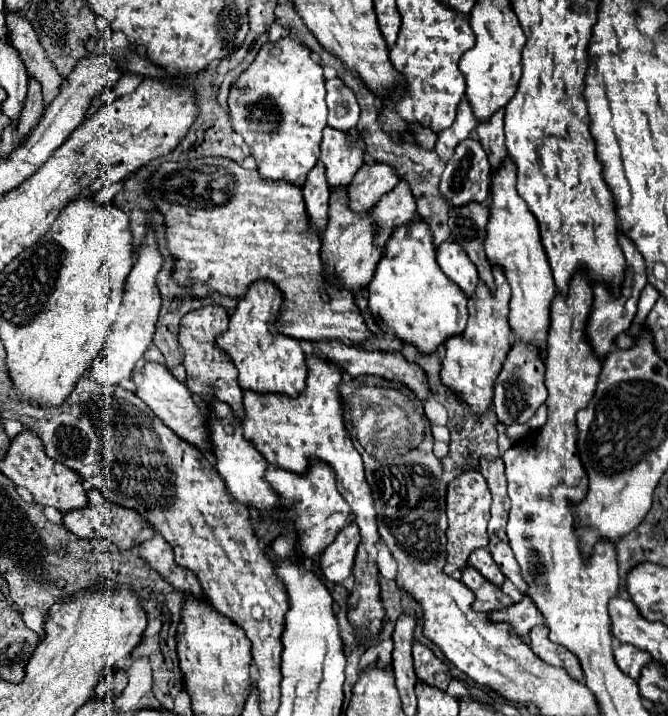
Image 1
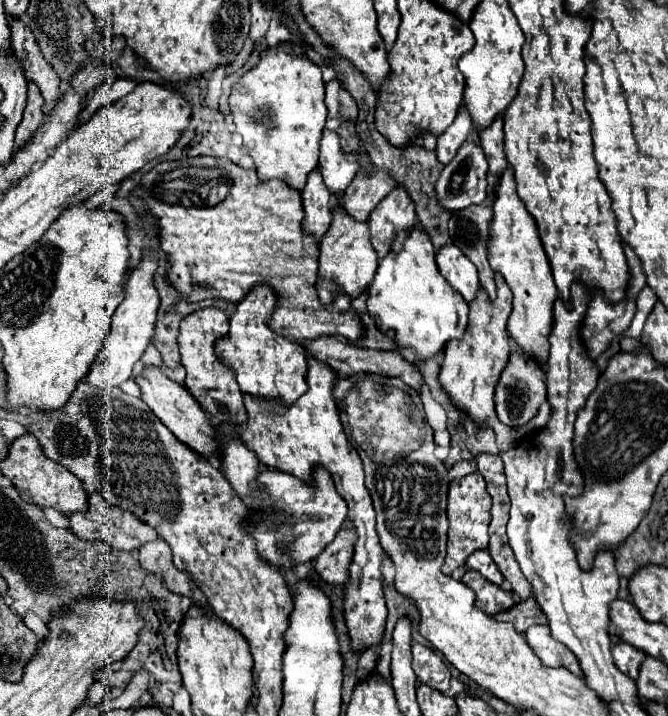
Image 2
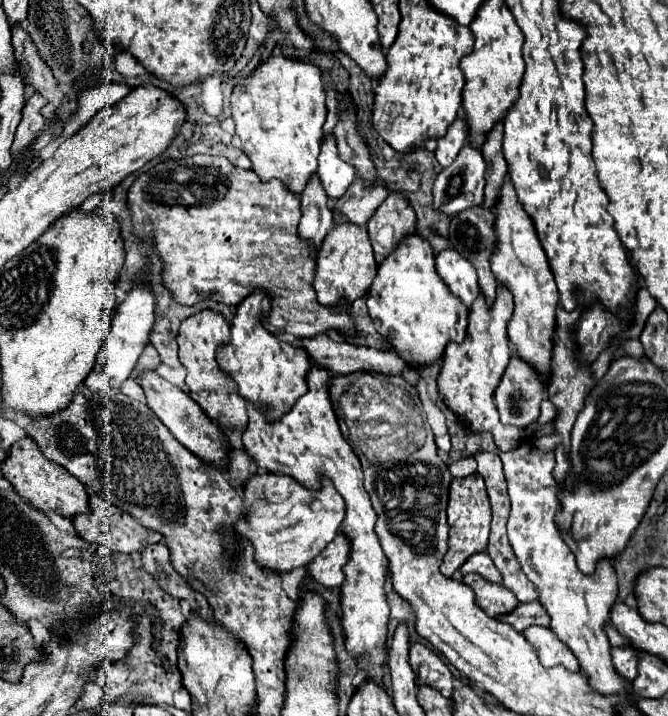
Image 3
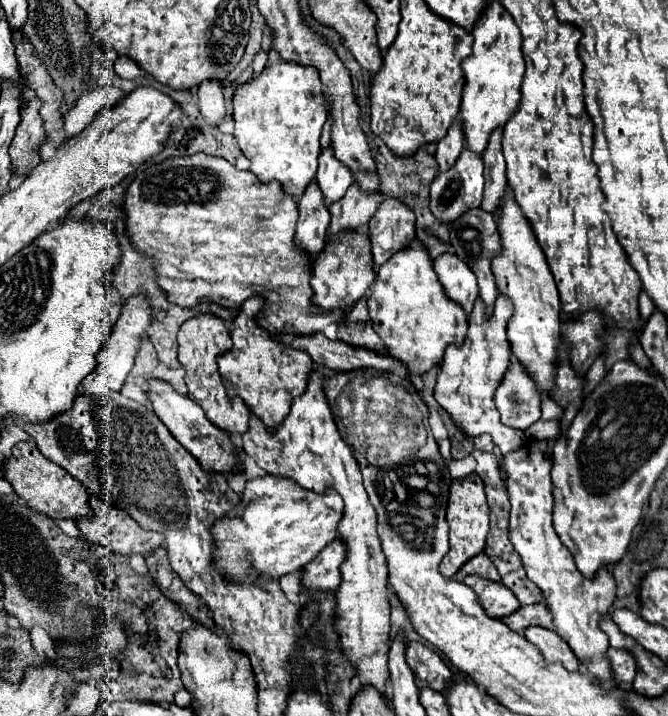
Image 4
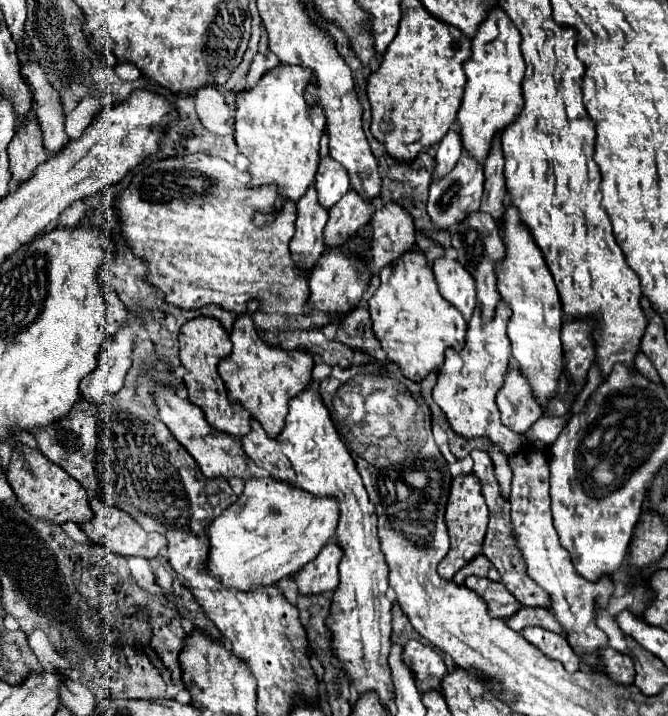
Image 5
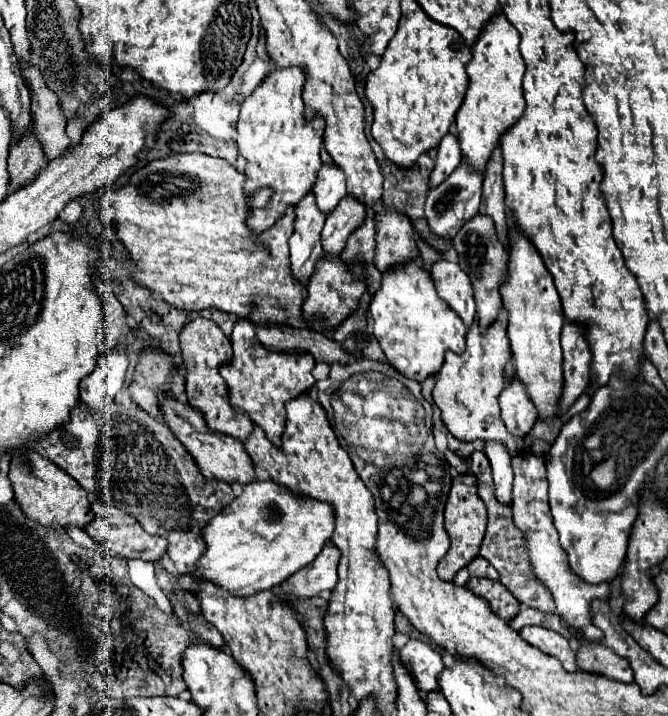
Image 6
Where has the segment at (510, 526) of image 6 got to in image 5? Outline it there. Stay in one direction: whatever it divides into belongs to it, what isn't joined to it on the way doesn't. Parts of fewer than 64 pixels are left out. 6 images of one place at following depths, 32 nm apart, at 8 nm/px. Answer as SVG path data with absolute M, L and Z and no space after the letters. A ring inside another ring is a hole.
M474 450L470 456L474 460L472 472L480 478L482 496L484 496L486 506L490 510L490 522L488 522L488 532L486 532L486 538L484 538L484 544L482 544L482 554L496 566L496 570L500 572L500 582L514 594L514 598L522 606L540 606L540 608L550 610L550 600L548 600L544 588L540 588L534 580L530 580L530 576L526 572L524 556L522 556L520 548L516 546L516 532L512 532L514 528L512 528L512 522L510 522L510 504L508 504L508 500L504 500L498 494L498 484L496 484L496 476L492 474L492 460L490 460L488 452Z

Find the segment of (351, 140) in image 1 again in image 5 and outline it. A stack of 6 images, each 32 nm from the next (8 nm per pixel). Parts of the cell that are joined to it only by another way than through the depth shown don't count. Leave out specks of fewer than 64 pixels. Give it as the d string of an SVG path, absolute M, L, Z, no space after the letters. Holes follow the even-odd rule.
M328 156L320 162L314 188L318 192L320 206L324 210L330 210L348 192L348 176L344 168L340 168L340 164Z

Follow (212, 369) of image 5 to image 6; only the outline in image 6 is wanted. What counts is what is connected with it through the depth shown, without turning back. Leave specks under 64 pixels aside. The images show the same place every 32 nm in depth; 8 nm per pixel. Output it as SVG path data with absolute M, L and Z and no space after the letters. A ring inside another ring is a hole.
M196 318L190 324L186 324L180 332L180 346L182 346L182 356L184 356L184 368L186 368L186 396L188 404L196 410L202 412L206 426L212 432L220 432L238 440L246 440L254 424L248 420L244 414L232 412L230 406L230 390L224 378L220 376L220 366L228 364L232 360L232 346L230 340L224 336L224 332L212 324L212 320Z

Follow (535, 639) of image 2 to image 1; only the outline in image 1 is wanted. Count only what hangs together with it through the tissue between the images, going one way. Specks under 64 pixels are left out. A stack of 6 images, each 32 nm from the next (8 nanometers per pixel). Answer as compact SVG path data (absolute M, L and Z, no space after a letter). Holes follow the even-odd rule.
M548 626L532 628L528 634L528 644L540 660L544 660L550 666L564 668L564 670L568 670L568 674L572 678L582 680L582 668L580 668L576 656L572 652L568 652L568 648L552 642L548 638Z

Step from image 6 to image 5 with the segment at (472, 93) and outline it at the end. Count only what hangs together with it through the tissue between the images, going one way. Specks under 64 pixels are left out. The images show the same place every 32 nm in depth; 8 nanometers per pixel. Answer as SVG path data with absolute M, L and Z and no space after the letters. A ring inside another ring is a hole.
M494 8L490 16L480 24L472 40L472 58L464 64L464 70L468 84L462 106L458 110L460 140L468 156L472 156L478 164L484 164L494 136L512 124L524 108L522 78L526 68L520 54L520 32L504 16L502 8Z

